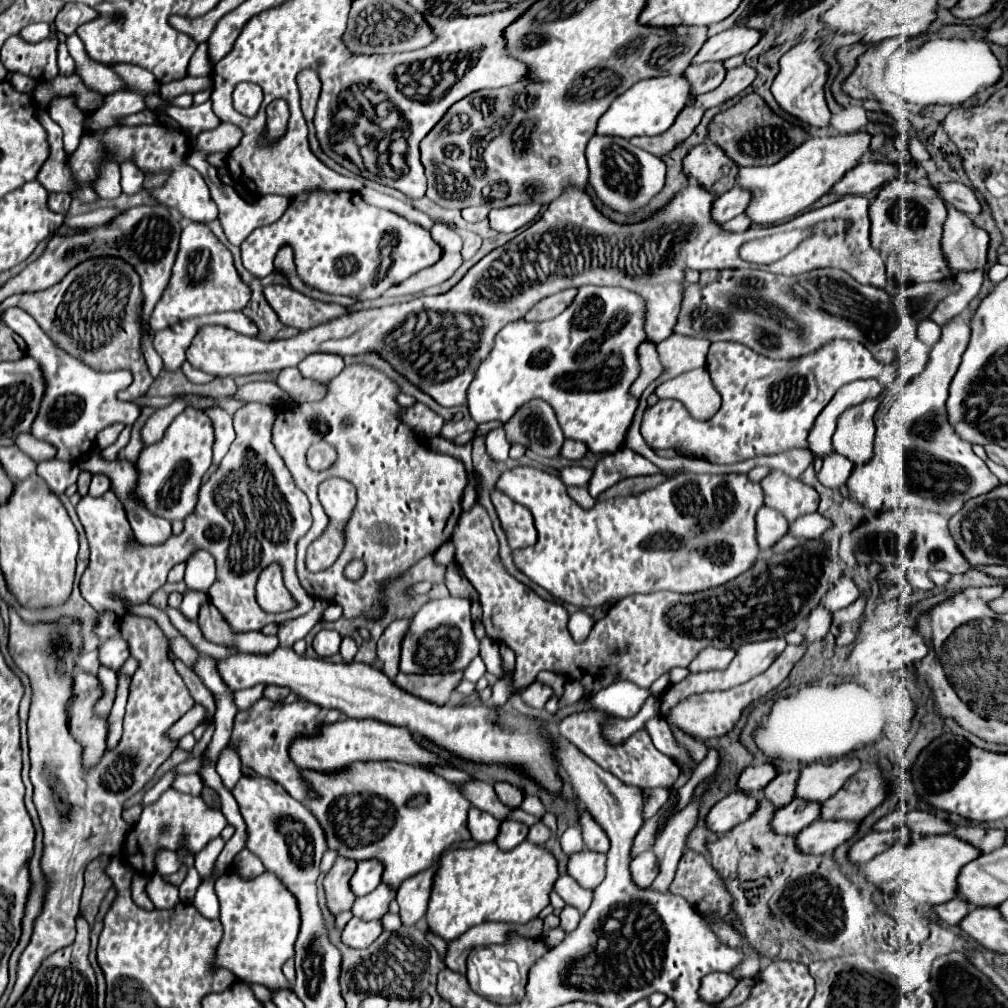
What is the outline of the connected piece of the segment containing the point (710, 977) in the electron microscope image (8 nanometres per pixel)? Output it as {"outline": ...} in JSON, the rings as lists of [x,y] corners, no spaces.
{"outline":[[[713,972],[707,974],[701,980],[701,988],[699,988],[699,996],[703,1002],[719,1002],[723,998],[727,998],[731,994],[731,990],[735,988],[737,980],[731,974],[725,972]]]}

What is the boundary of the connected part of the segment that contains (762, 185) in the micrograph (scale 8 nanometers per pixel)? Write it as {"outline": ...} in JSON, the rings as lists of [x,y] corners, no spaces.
{"outline":[[[867,132],[809,138],[799,148],[781,158],[777,164],[739,168],[737,186],[751,194],[745,214],[751,218],[753,224],[763,226],[783,222],[801,214],[817,198],[827,194],[833,188],[833,184],[859,162],[859,158],[869,150],[869,142],[871,136]]]}

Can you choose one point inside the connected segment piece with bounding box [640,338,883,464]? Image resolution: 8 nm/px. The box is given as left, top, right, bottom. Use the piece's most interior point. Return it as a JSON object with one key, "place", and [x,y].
{"place":[769,405]}

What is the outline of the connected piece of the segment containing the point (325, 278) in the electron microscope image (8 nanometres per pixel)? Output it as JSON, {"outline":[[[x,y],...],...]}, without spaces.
{"outline":[[[311,192],[295,198],[277,222],[255,230],[241,244],[243,266],[249,272],[251,238],[255,234],[257,240],[265,240],[271,246],[259,246],[259,258],[263,258],[267,250],[275,254],[277,248],[287,242],[295,252],[297,276],[309,288],[325,294],[351,296],[359,302],[379,298],[387,288],[433,266],[443,252],[425,228],[407,222],[395,212],[365,204],[357,192]]]}

